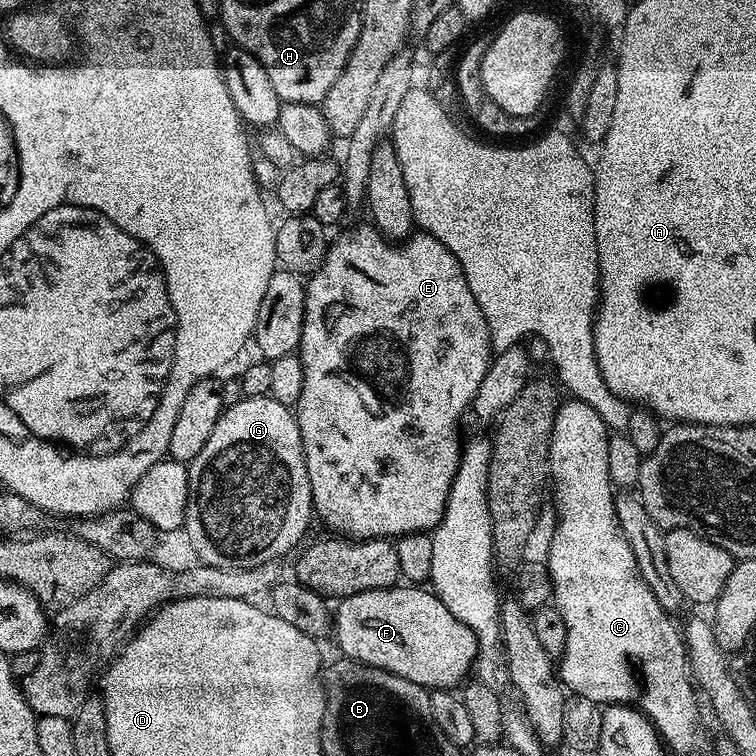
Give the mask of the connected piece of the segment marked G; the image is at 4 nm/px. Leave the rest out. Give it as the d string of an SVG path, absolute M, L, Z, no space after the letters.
M245 396L236 404L225 407L224 412L218 418L218 422L211 432L210 438L206 438L206 446L202 446L195 458L189 460L188 466L188 501L186 502L186 518L184 528L190 534L191 545L197 554L199 563L218 566L219 568L253 568L263 564L271 564L279 561L279 556L287 552L295 553L296 546L308 530L308 523L314 520L314 509L312 507L312 491L310 490L310 478L304 461L304 447L298 430L296 413L289 405L278 402L273 396Z

